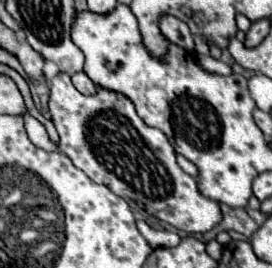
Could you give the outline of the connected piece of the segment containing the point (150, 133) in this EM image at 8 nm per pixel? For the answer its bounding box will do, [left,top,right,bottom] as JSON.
[50,73,222,233]

